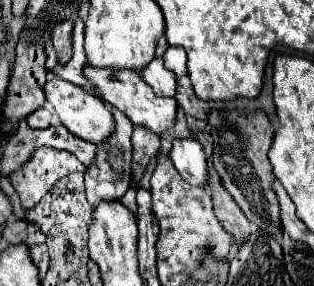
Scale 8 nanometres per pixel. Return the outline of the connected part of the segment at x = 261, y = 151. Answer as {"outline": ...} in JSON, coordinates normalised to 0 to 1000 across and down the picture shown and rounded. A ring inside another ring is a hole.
{"outline":[[[675,392],[662,420],[682,483],[682,538],[675,573],[707,622],[713,657],[739,678],[752,713],[771,727],[777,755],[822,790],[822,804],[892,832],[898,776],[892,776],[892,720],[879,699],[879,671],[866,657],[873,601],[854,566],[854,524],[873,490],[873,441],[841,392],[809,392],[796,406],[771,406],[752,392]]]}

